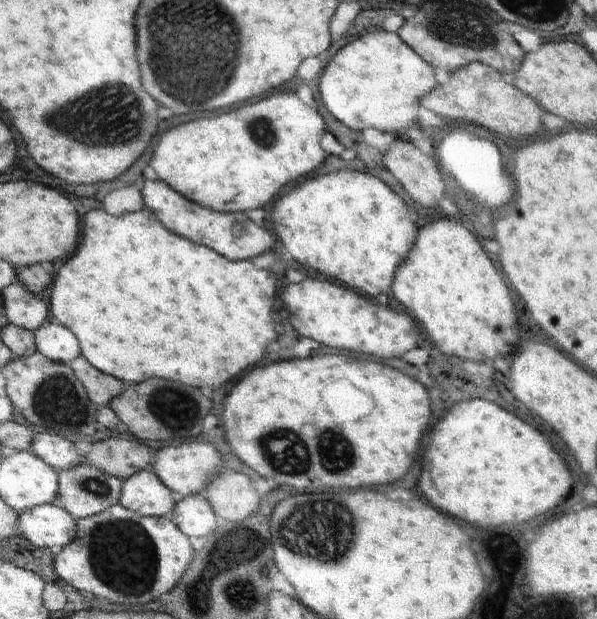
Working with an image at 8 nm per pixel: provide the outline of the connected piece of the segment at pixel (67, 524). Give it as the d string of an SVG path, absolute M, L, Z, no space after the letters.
M57 504L26 510L19 520L18 533L36 548L66 548L76 538L75 517Z

